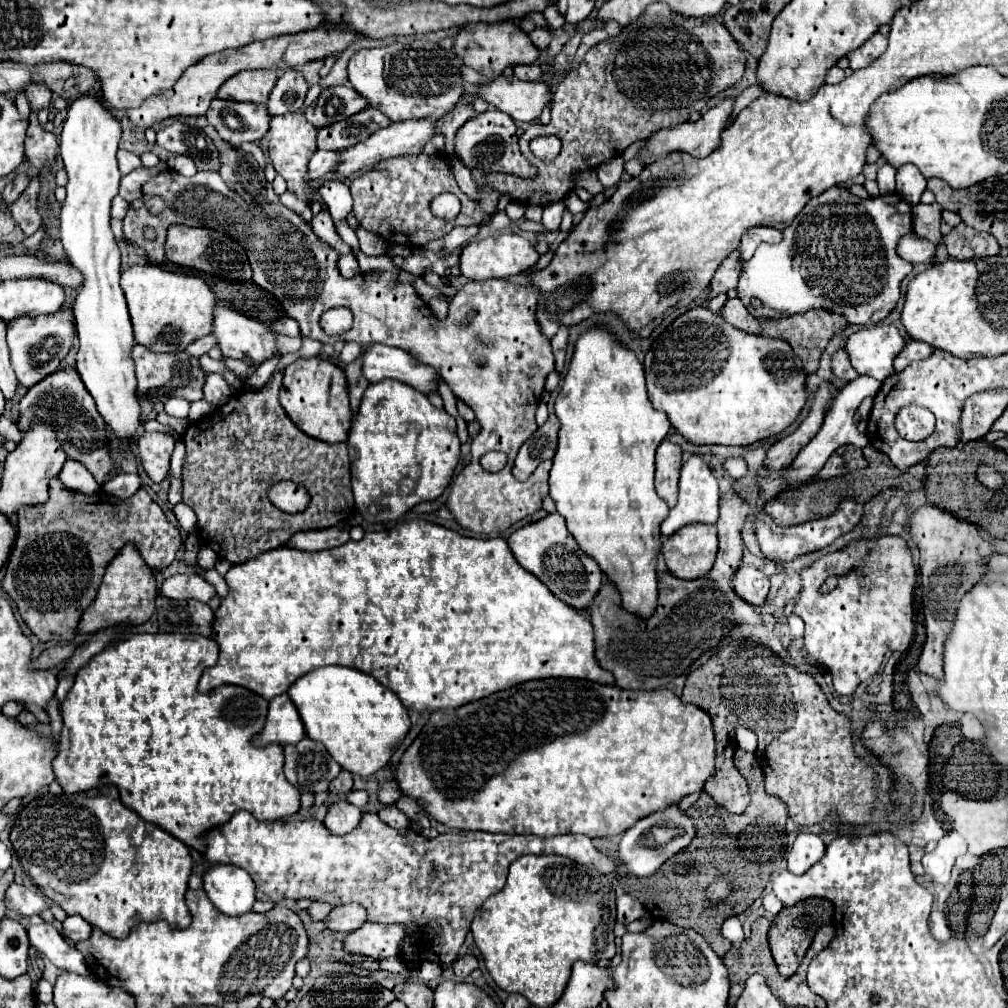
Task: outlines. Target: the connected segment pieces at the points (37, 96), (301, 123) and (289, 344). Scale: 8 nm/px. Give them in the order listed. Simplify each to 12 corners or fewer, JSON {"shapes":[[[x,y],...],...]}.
{"shapes":[[[30,83],[26,97],[30,109],[38,113],[52,101],[52,93],[42,83]],[[302,111],[272,117],[268,157],[300,201],[312,203],[308,161],[316,129]],[[278,335],[278,351],[294,353],[300,349],[300,337]]]}

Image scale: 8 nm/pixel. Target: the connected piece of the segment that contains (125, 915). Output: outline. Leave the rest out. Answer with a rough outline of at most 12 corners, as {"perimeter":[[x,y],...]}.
{"perimeter":[[116,787],[44,793],[10,839],[68,915],[186,929],[190,849]]}

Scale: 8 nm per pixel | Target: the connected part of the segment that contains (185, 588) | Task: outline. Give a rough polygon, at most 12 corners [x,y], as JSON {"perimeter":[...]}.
{"perimeter":[[198,573],[168,577],[160,593],[170,599],[216,597]]}

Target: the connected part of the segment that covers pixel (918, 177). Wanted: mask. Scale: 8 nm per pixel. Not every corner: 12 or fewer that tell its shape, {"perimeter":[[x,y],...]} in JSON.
{"perimeter":[[912,163],[896,169],[896,193],[916,205],[926,179]]}

